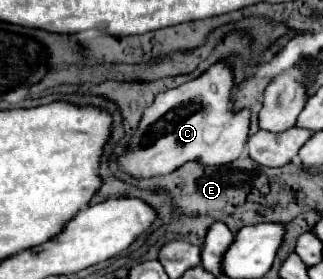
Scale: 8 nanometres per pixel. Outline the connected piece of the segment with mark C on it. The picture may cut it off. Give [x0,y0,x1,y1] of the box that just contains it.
[120,59,250,177]

